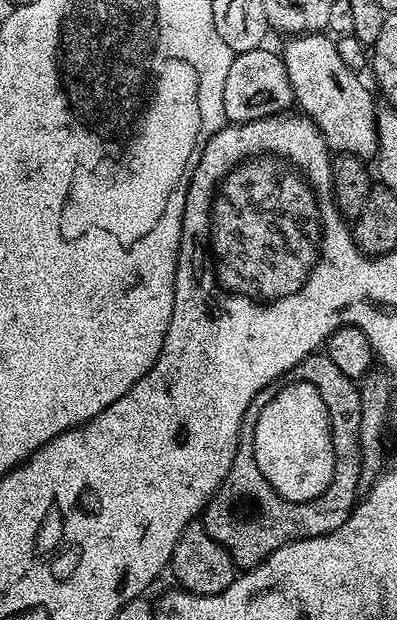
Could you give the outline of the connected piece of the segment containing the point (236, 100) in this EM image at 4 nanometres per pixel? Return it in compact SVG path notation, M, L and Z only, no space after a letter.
M269 47L253 49L237 54L228 67L228 79L224 79L224 111L227 122L261 121L264 117L273 117L287 112L289 105L295 104L292 83L288 79L288 71L284 67L281 56L273 53Z

